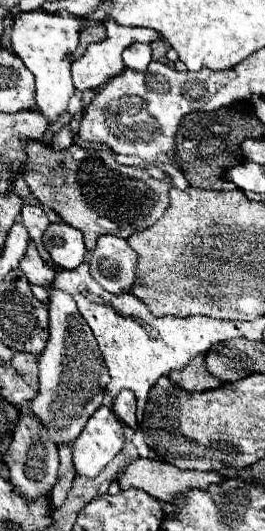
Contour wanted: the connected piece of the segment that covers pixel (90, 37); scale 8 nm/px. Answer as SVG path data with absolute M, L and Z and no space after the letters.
M101 26L101 28L95 28L95 30L93 30L93 28L91 28L91 30L83 30L83 32L81 32L81 44L77 46L73 58L79 58L79 56L87 50L89 44L99 42L103 36L105 36L105 28L103 28L103 26Z

